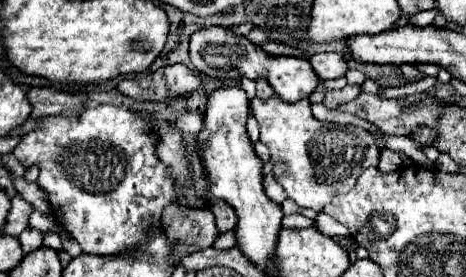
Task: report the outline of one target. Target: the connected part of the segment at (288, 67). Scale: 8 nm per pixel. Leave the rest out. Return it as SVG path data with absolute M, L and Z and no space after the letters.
M203 28L191 36L189 44L189 56L193 66L211 78L219 80L239 80L239 78L265 78L273 86L273 90L285 100L285 102L297 102L303 98L309 98L309 94L317 88L321 82L315 74L315 70L309 66L307 58L297 56L267 56L259 46L249 42L245 36L233 34L229 28Z

